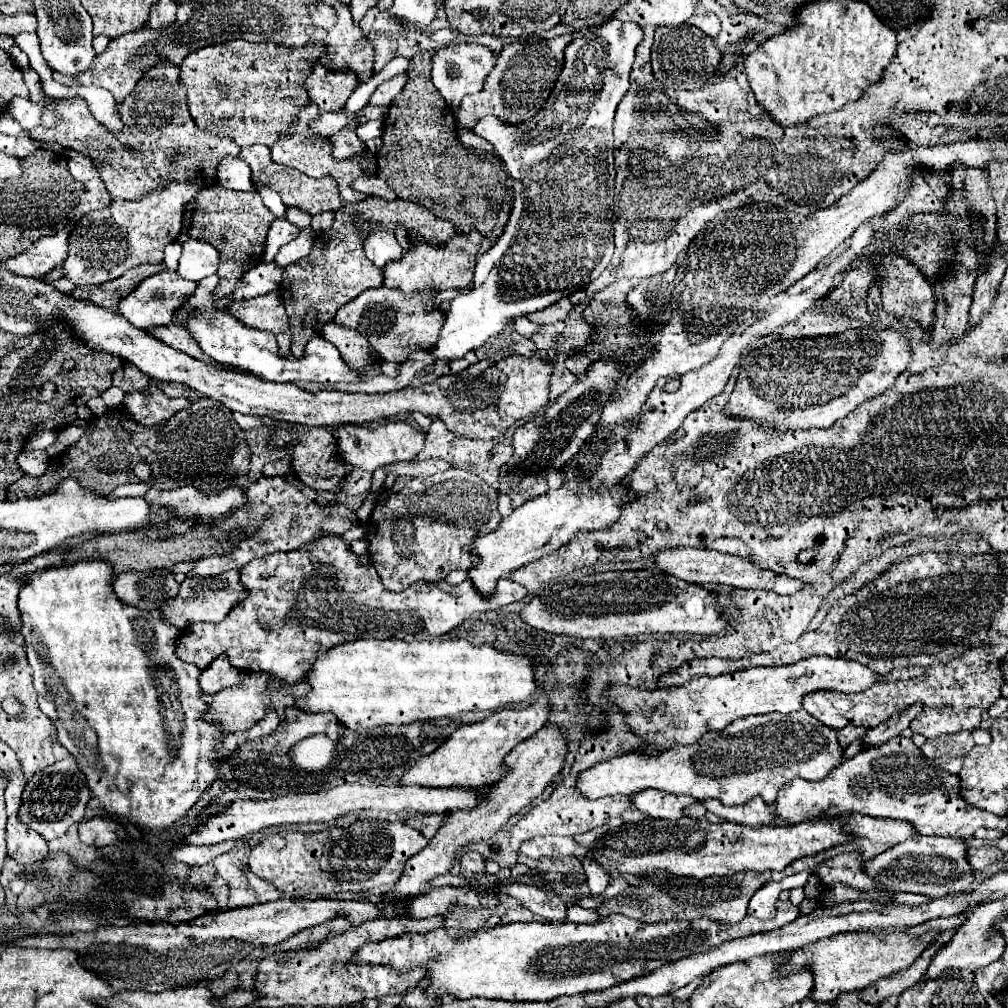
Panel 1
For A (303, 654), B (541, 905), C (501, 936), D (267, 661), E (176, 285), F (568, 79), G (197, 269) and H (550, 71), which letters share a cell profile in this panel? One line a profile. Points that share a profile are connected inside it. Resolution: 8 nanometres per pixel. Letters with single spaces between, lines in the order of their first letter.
A D
B
C
E
F
G
H

